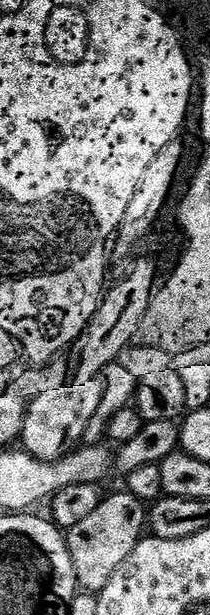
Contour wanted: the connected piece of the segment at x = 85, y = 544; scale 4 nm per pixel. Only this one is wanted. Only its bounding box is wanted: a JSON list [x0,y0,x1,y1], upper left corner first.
[66,491,149,594]

